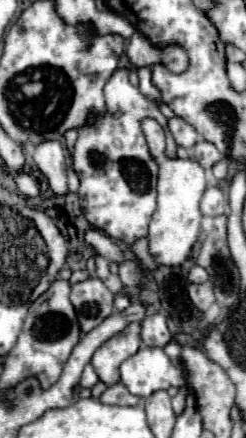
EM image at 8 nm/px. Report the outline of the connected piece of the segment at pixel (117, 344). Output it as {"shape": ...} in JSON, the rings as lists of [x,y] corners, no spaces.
{"shape":[[[131,322],[123,332],[111,336],[95,354],[93,354],[93,368],[99,376],[101,382],[107,386],[115,384],[119,380],[119,366],[137,354],[141,346],[141,336],[139,336],[141,326],[137,322]]]}

